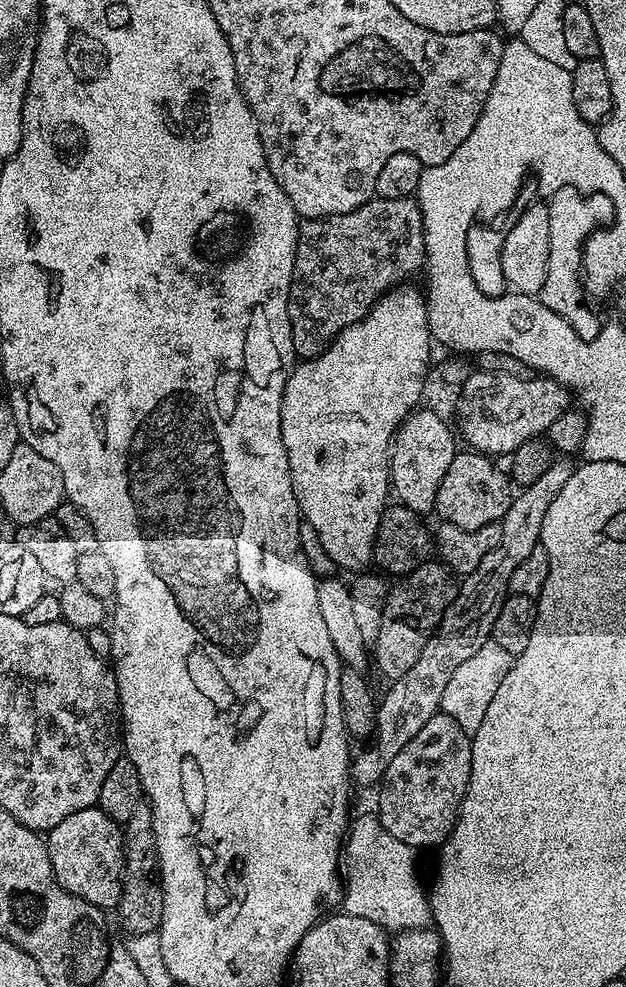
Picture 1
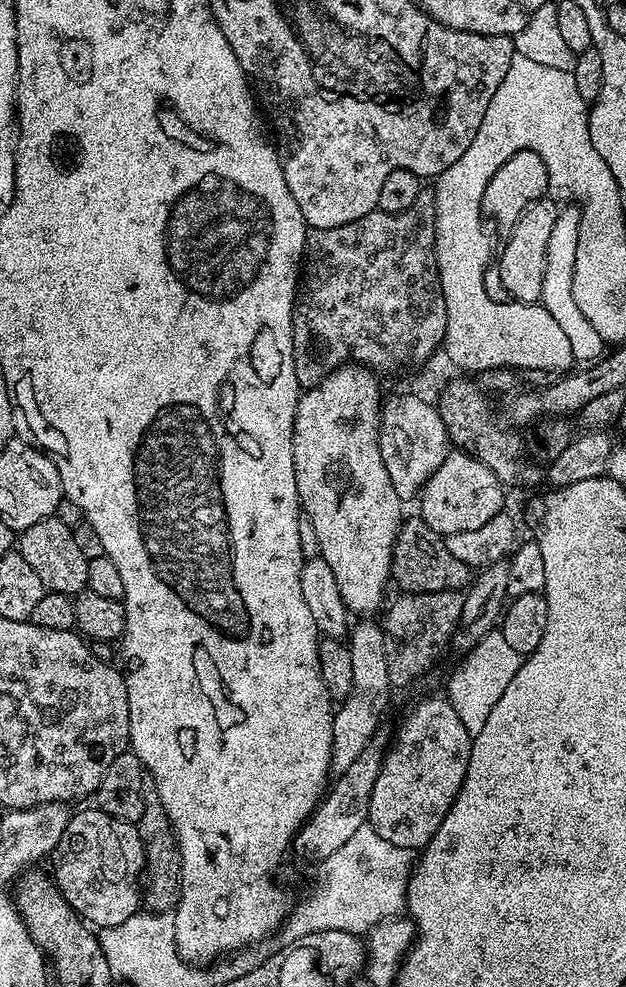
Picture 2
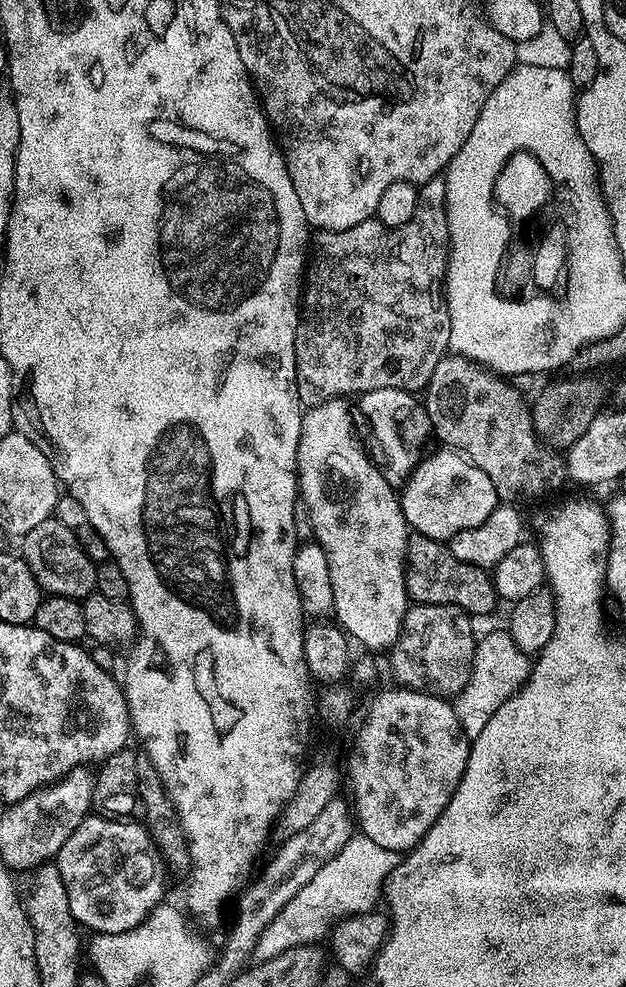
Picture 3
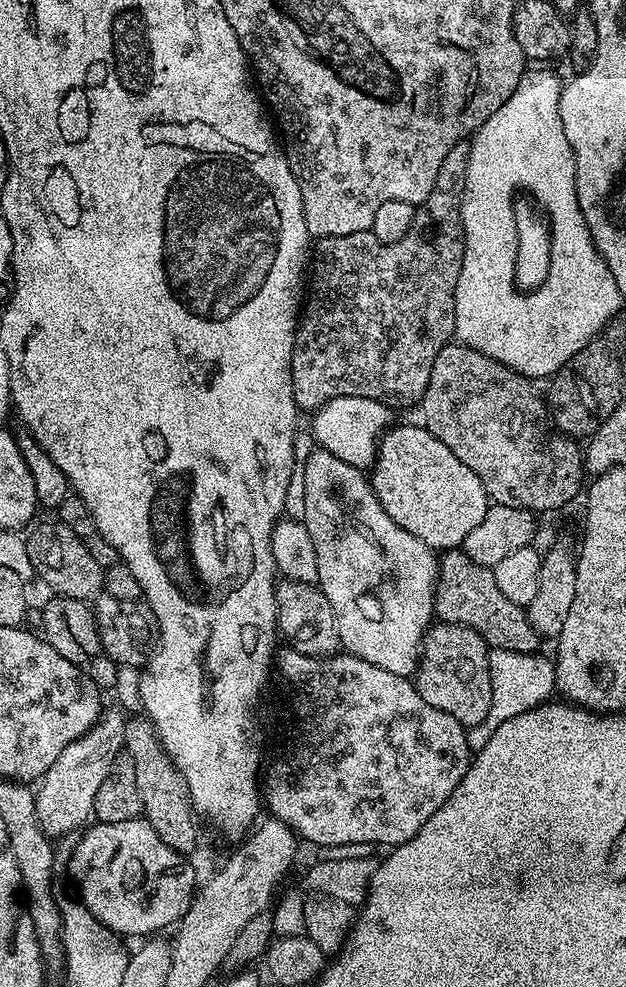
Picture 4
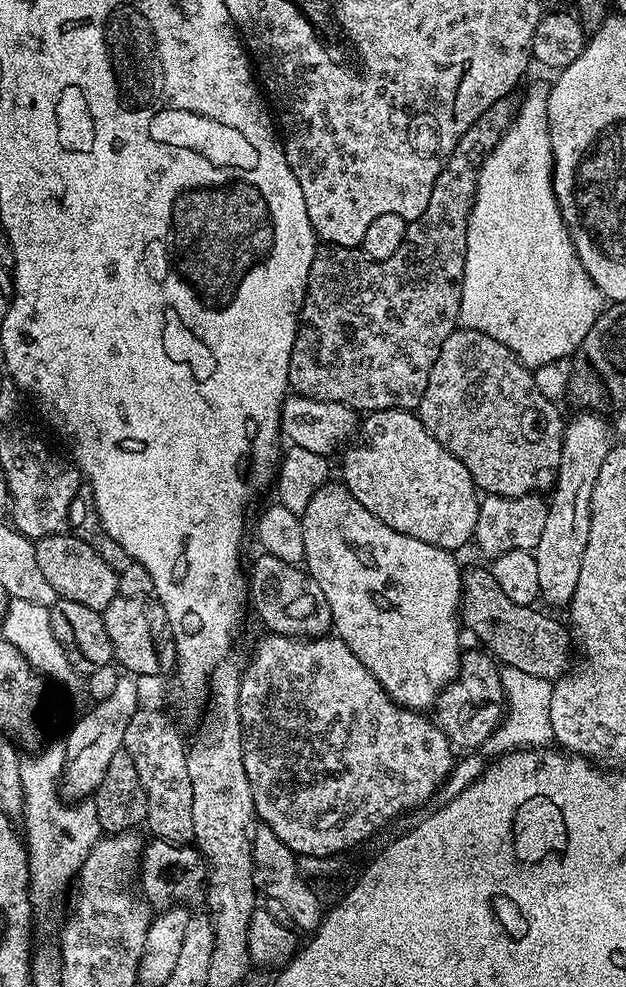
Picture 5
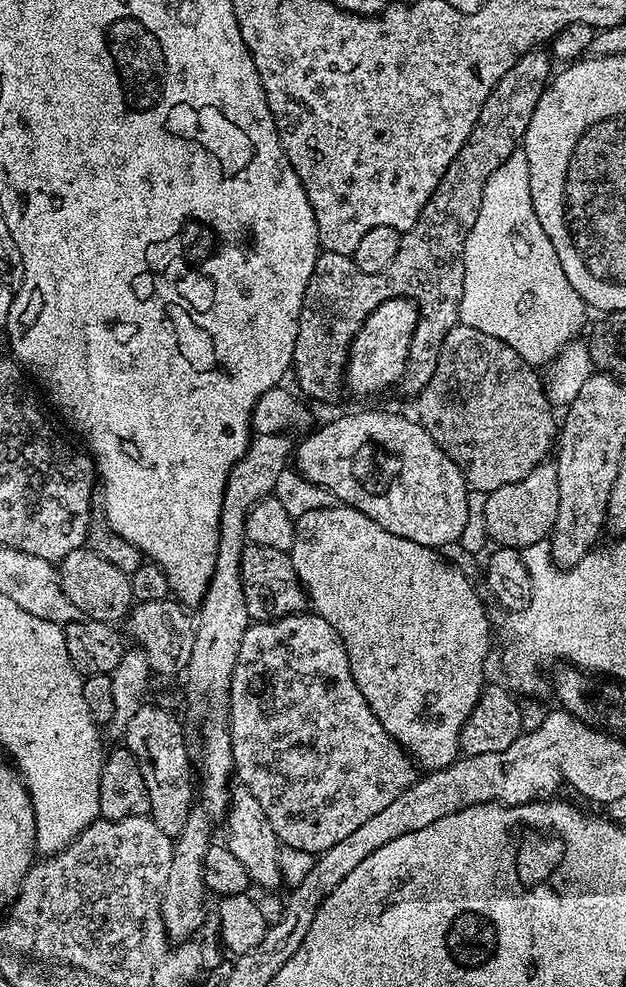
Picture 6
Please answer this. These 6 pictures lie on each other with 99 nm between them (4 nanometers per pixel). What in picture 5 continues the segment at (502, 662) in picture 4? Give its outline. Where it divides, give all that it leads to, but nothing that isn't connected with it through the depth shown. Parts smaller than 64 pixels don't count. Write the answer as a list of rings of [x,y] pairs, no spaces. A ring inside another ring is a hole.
[[[505,666],[500,668],[500,681],[504,691],[504,718],[494,730],[494,734],[490,734],[490,738],[486,738],[486,742],[480,744],[479,755],[495,758],[504,755],[505,752],[547,745],[552,740],[550,694],[553,681]]]

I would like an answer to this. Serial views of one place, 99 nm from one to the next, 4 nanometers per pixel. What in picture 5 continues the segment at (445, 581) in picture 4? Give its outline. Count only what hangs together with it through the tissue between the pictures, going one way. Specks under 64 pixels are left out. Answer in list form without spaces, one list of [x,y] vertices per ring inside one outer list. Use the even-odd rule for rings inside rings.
[[[474,568],[461,579],[461,609],[458,613],[461,625],[482,642],[481,647],[505,667],[525,671],[543,680],[555,681],[568,670],[572,657],[572,639],[569,629],[554,618],[538,611],[537,607],[516,603],[506,597],[489,569]]]

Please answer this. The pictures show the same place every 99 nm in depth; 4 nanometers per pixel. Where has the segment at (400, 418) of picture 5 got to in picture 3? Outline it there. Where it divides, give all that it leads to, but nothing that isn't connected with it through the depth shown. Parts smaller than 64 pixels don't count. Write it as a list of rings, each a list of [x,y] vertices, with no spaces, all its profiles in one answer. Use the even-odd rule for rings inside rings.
[[[439,450],[423,457],[404,481],[399,493],[400,505],[409,529],[426,538],[450,541],[458,530],[470,530],[470,526],[482,526],[497,506],[496,491],[468,459],[459,452]]]

